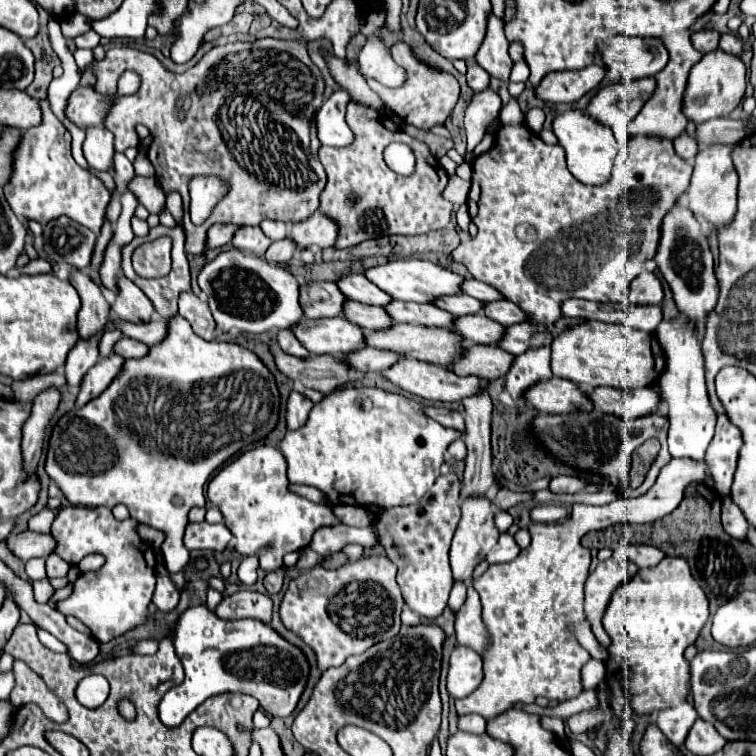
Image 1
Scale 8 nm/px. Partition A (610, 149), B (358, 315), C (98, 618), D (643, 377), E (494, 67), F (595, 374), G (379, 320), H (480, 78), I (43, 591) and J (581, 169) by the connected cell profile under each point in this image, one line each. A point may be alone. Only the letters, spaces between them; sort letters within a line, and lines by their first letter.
A J
B G
C
D F
E
H
I

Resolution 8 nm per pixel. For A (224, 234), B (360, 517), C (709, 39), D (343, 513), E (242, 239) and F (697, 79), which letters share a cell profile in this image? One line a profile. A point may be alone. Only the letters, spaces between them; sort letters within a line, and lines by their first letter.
A
B D
C
E
F

